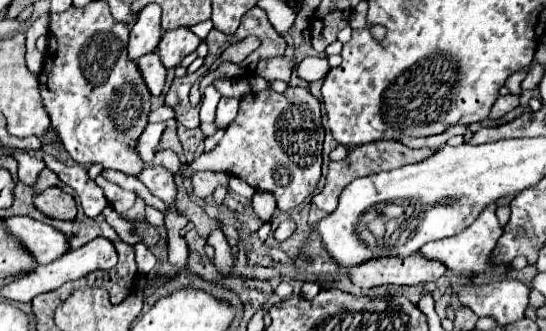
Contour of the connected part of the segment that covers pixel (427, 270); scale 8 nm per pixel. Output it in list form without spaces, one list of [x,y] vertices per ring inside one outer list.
[[[410,254],[406,258],[382,258],[368,260],[366,264],[348,270],[354,284],[360,288],[372,288],[380,284],[416,286],[438,280],[446,272],[446,266],[436,260],[422,258],[420,254]]]

